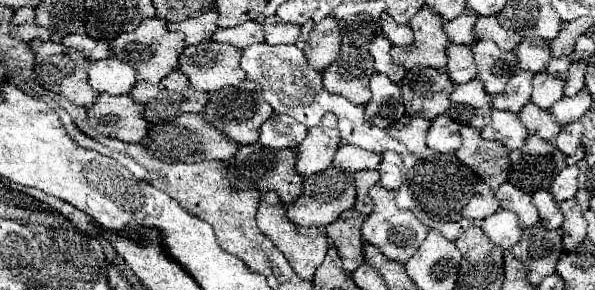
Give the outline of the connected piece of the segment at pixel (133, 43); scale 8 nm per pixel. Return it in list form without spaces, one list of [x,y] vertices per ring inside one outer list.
[[[148,18],[144,20],[134,32],[130,34],[120,34],[112,42],[112,52],[120,60],[128,62],[132,68],[138,70],[140,80],[146,80],[150,84],[158,84],[162,78],[166,78],[172,70],[178,68],[178,58],[180,52],[184,50],[184,34],[180,32],[170,32],[168,22],[162,18]]]

